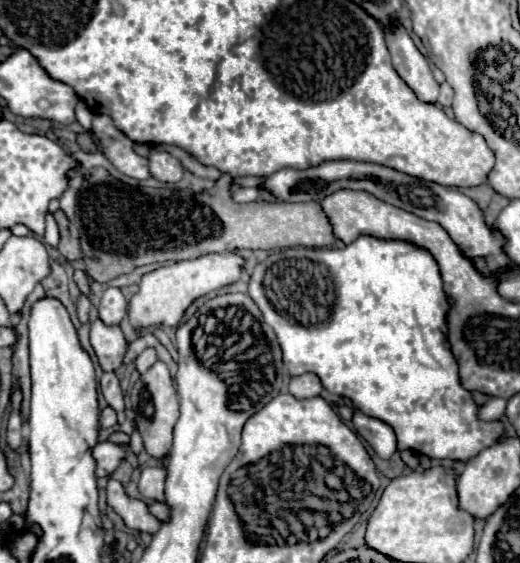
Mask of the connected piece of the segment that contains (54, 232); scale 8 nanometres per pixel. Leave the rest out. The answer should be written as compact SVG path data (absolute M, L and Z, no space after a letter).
M48 214L48 216L46 216L46 234L44 234L44 242L50 244L50 246L54 246L54 248L58 248L58 240L60 240L60 228L58 228L54 216Z

